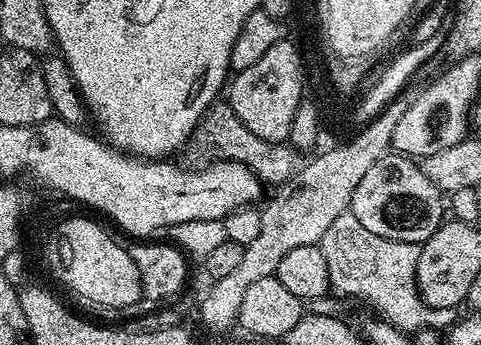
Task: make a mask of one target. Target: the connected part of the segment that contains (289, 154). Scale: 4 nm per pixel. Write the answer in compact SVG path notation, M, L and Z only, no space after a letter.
M216 101L207 108L189 140L189 147L195 150L197 158L207 159L203 161L226 161L245 165L264 185L282 185L301 167L300 156L294 147L286 142L270 143L257 137L255 133L249 133L249 129L245 129L243 122L236 117L230 103L226 101Z

